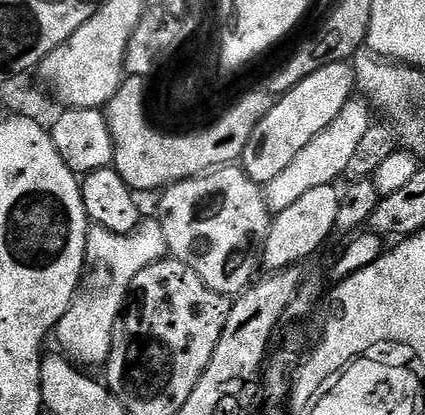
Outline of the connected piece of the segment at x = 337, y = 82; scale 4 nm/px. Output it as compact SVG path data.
M350 63L321 66L317 74L309 74L305 82L297 82L293 90L278 97L275 105L257 122L257 130L249 138L249 146L245 146L241 167L247 176L257 185L269 183L293 158L305 147L308 142L313 142L341 110L353 99L355 87L355 73Z

